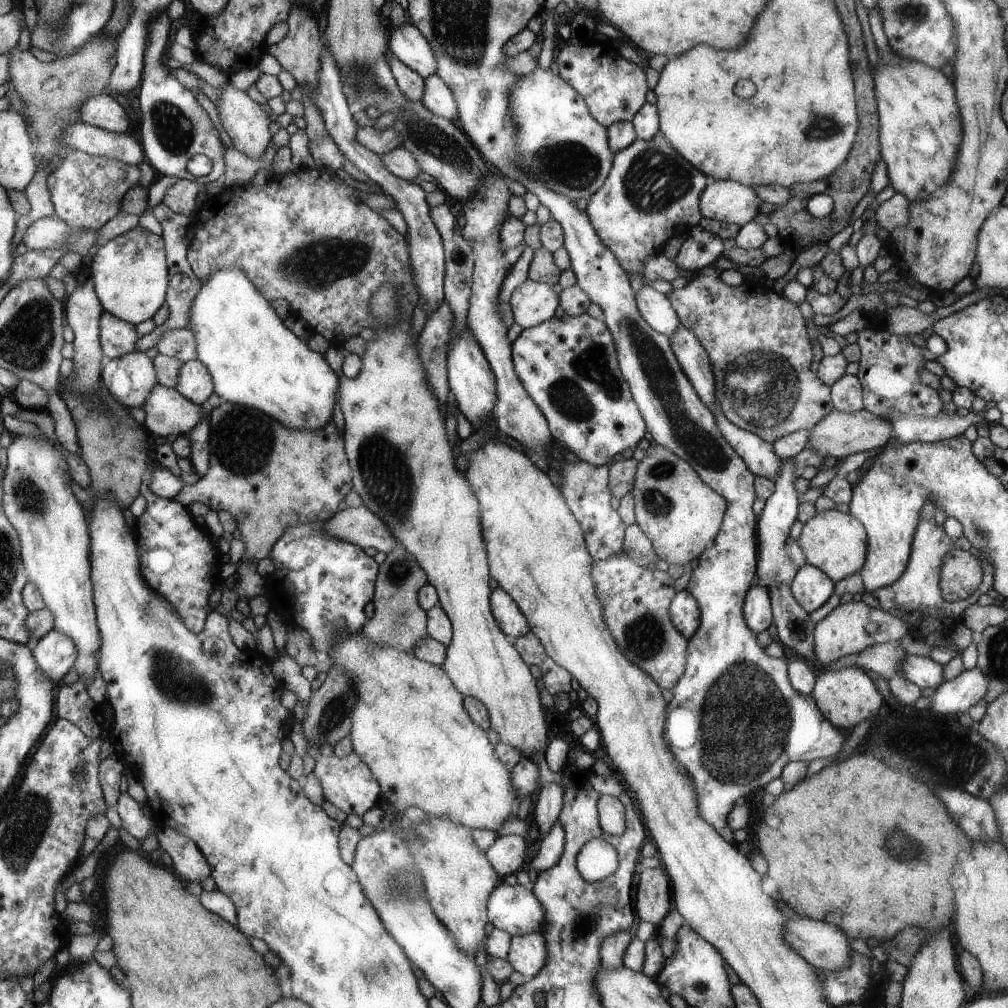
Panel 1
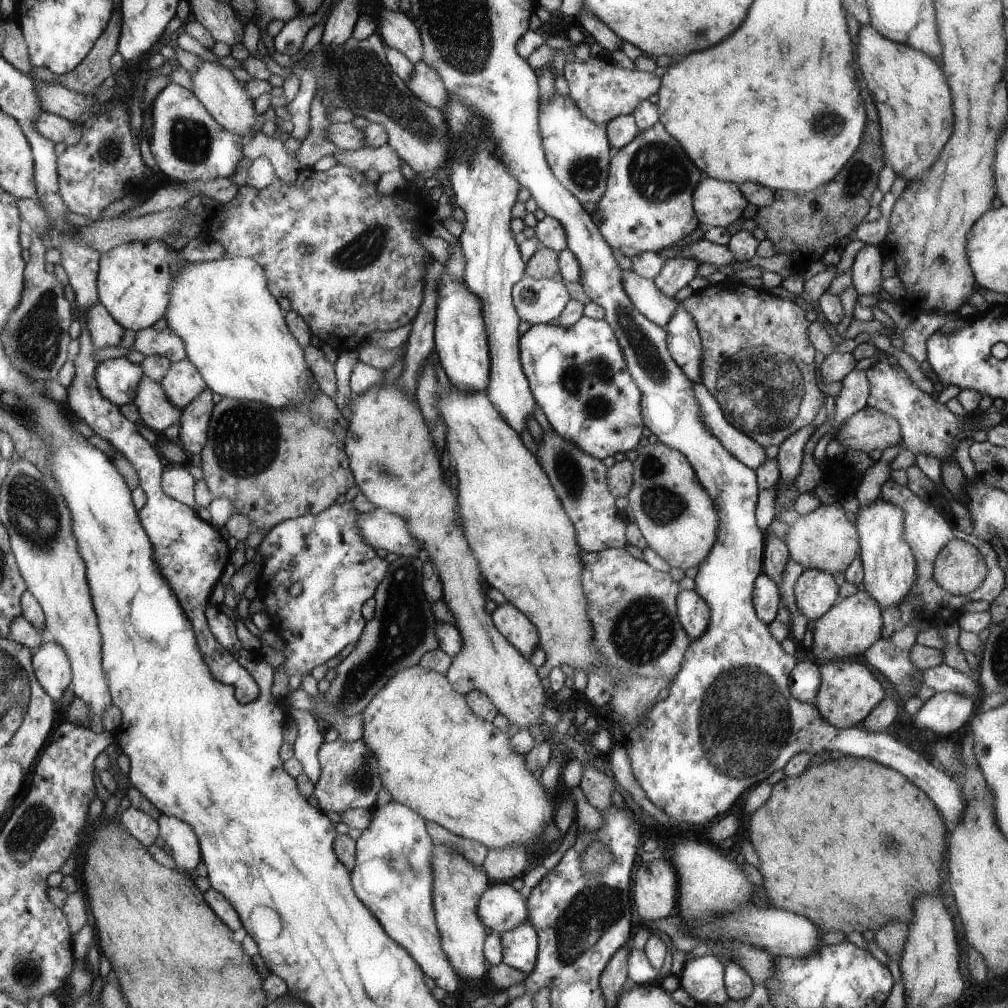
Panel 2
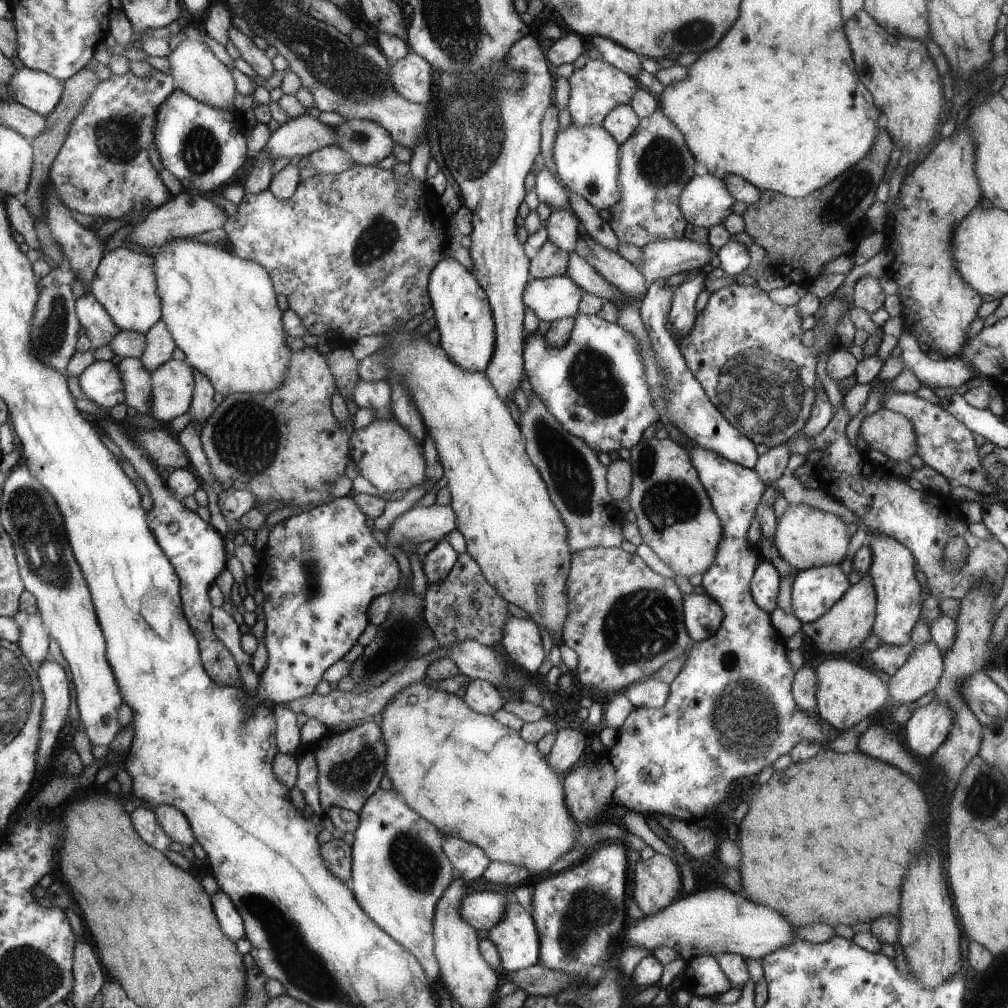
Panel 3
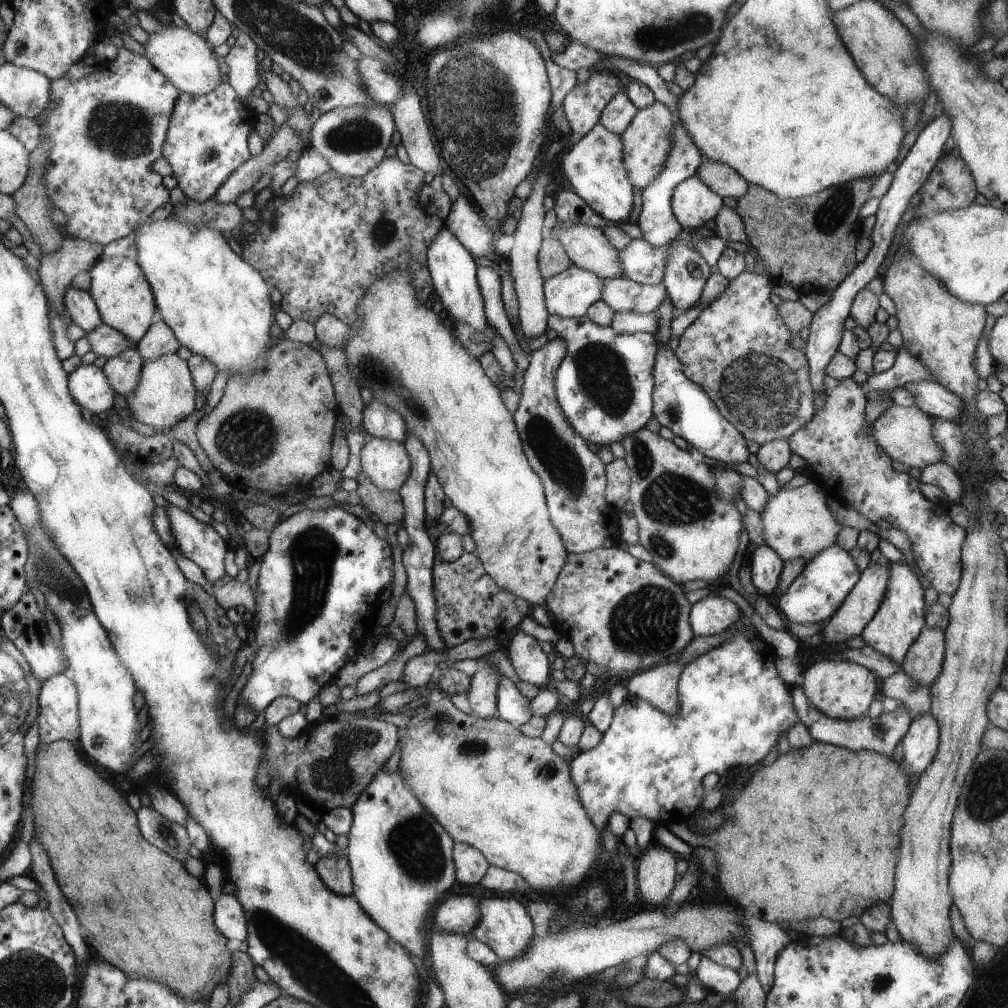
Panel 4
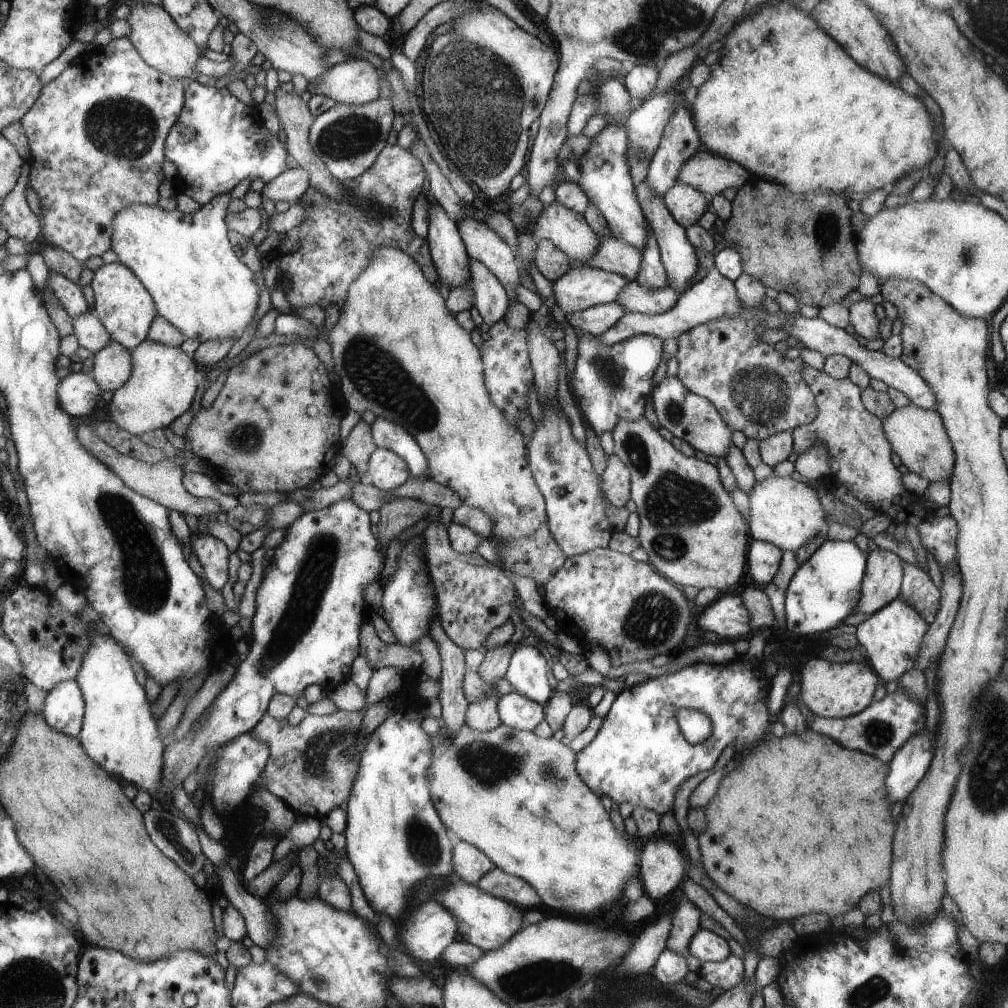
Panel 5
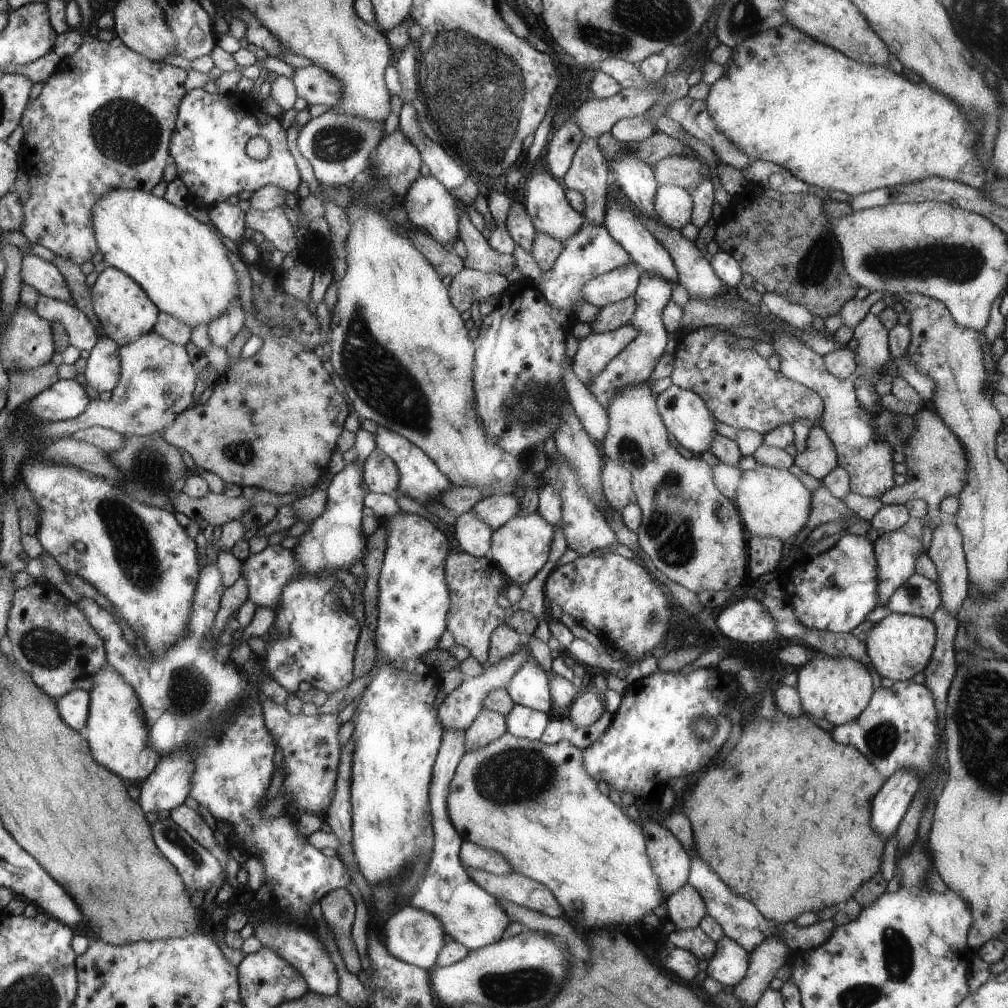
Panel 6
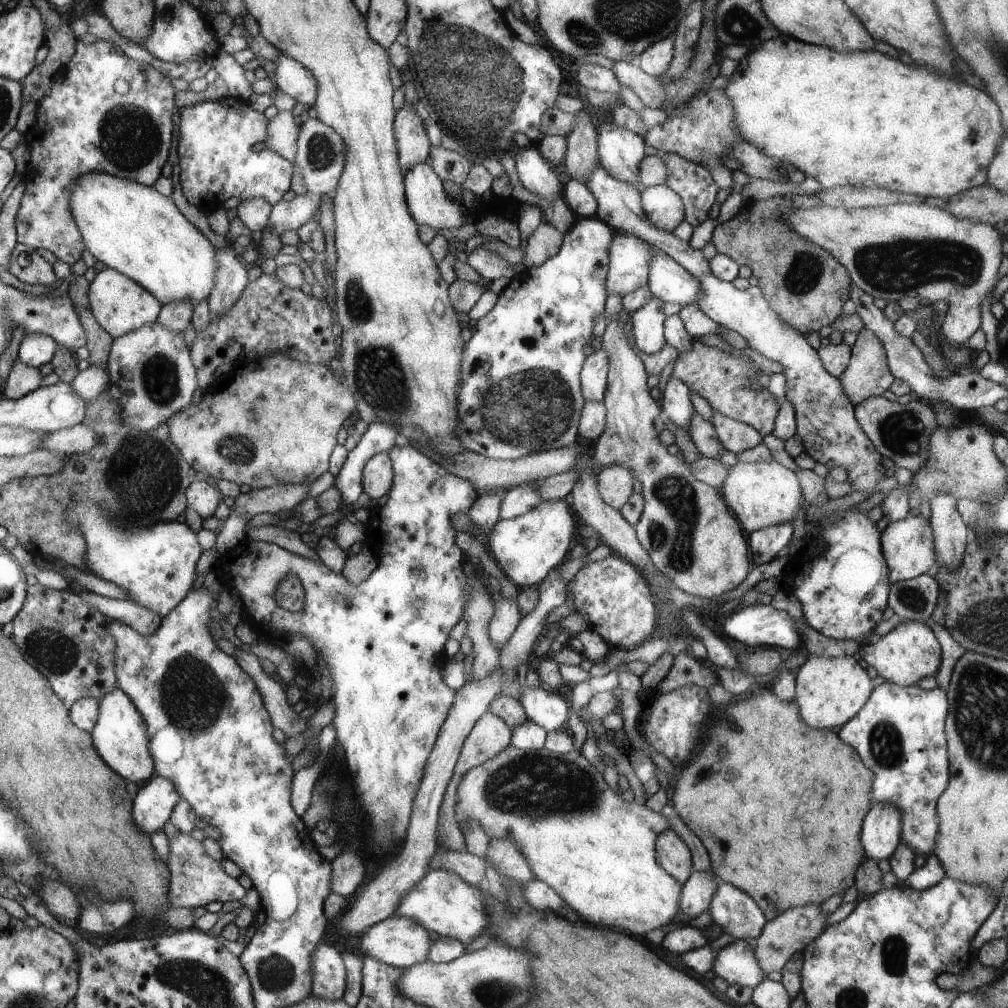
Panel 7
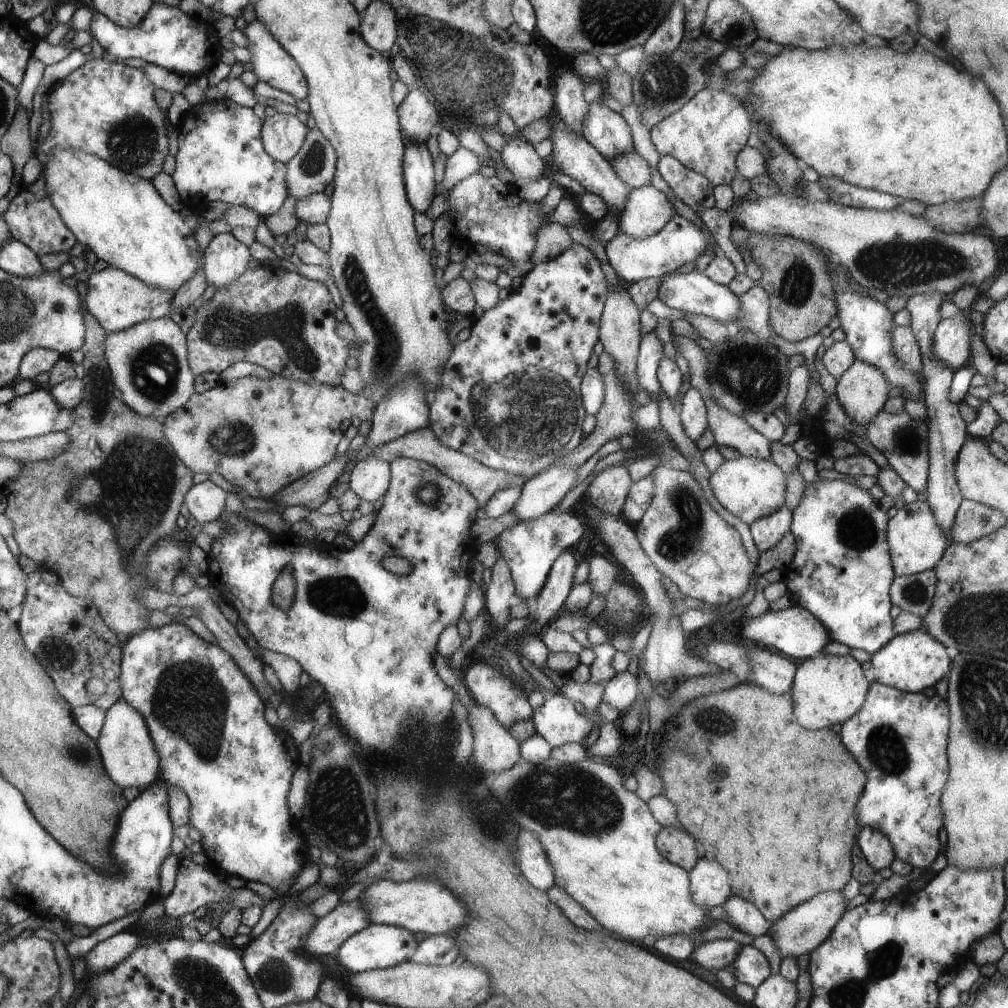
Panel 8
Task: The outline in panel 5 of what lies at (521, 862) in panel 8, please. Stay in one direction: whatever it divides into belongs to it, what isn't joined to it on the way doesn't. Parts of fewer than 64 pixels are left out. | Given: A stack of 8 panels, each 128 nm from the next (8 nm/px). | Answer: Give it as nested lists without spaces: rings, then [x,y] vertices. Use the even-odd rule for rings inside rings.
[[[458,840],[455,846],[454,874],[468,884],[476,885],[478,880],[495,866],[490,858],[472,844]]]

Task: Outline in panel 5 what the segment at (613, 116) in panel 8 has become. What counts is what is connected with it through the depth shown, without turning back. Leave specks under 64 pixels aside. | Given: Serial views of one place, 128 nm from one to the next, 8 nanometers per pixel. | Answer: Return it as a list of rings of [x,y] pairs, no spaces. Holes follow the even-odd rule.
[[[642,179],[640,184],[635,184],[636,196],[638,196],[638,202],[640,202],[640,208],[654,232],[654,238],[658,240],[658,246],[660,248],[660,256],[664,270],[666,270],[666,276],[668,276],[668,286],[672,290],[676,291],[676,294],[684,294],[686,290],[690,290],[693,281],[696,276],[696,272],[700,268],[698,264],[698,258],[696,258],[696,249],[688,242],[686,236],[686,230],[683,226],[680,226],[670,214],[670,211],[666,208],[664,201],[658,196],[658,192]]]

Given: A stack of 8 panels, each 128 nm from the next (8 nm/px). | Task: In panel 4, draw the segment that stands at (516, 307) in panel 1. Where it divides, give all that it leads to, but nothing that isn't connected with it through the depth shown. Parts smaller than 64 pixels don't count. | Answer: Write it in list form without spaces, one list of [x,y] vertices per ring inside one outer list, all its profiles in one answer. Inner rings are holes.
[[[570,266],[543,282],[548,316],[583,318],[588,308],[603,298],[604,277]]]

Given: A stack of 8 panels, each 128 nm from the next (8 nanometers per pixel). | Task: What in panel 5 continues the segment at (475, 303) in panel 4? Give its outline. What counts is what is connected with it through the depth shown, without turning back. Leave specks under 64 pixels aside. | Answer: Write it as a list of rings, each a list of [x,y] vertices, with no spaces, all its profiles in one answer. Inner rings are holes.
[[[430,202],[428,224],[425,240],[431,249],[436,272],[439,272],[440,284],[448,286],[448,289],[468,284],[471,279],[470,256],[460,236],[457,221],[448,214],[447,209]]]

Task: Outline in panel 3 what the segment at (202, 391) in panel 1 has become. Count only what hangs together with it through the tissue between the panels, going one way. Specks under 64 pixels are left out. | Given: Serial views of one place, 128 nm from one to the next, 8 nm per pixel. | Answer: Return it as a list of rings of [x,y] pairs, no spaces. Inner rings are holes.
[[[172,358],[149,374],[152,382],[150,416],[168,424],[188,413],[192,390],[195,390],[195,370],[191,365],[186,360]]]

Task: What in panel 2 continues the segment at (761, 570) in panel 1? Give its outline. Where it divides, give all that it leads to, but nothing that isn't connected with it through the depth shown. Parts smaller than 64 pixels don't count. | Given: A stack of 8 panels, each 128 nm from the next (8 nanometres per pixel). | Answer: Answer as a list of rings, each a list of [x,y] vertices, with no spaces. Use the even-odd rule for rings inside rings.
[[[810,424],[795,432],[786,442],[779,444],[779,452],[775,459],[780,468],[780,482],[772,488],[774,512],[776,513],[774,520],[778,518],[780,510],[784,510],[784,508],[795,510],[794,500],[800,492],[794,488],[794,478],[800,474],[804,462],[804,445],[816,430],[814,424]]]

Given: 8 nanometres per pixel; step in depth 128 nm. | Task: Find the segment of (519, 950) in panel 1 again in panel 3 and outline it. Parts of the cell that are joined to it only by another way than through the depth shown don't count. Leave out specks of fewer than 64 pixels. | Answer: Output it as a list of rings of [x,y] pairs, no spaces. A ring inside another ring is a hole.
[[[515,898],[508,899],[504,920],[487,931],[507,972],[534,966],[539,961],[542,943],[535,919]]]

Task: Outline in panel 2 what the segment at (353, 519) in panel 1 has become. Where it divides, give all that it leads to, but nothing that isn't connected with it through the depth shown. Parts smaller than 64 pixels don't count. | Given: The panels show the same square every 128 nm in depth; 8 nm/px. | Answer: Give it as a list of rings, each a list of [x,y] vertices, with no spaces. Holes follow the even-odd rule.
[[[383,508],[360,512],[358,528],[364,540],[376,550],[386,550],[398,556],[420,556],[420,542],[410,534],[408,522],[397,514]]]

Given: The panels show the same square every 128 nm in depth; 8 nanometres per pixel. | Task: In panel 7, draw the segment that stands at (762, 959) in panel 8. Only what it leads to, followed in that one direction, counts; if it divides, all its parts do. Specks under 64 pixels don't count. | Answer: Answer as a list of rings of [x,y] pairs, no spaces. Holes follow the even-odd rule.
[[[742,939],[720,949],[714,958],[711,974],[722,978],[729,986],[750,988],[756,988],[766,978],[755,955],[754,945]]]

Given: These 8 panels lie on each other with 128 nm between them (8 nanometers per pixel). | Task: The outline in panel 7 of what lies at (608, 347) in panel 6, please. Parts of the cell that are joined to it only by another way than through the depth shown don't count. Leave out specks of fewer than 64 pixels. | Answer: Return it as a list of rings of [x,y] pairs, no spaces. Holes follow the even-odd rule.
[[[603,347],[588,355],[580,375],[583,397],[588,402],[602,402],[607,388],[607,376],[610,368],[608,352]]]

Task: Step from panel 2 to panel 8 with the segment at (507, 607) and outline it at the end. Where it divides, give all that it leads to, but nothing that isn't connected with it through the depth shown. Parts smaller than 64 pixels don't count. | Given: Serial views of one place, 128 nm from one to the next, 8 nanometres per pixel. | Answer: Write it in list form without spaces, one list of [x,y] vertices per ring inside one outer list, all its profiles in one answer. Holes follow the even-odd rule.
[[[546,696],[539,708],[532,714],[537,734],[540,734],[552,748],[568,743],[580,743],[594,728],[595,718],[581,716],[568,697]]]

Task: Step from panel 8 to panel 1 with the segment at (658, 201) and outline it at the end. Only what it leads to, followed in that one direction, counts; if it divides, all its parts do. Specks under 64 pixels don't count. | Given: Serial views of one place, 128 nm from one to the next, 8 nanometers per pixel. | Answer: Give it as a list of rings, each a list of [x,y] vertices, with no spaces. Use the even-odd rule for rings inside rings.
[[[716,180],[708,184],[699,197],[699,208],[704,219],[720,223],[746,225],[758,214],[762,198],[756,190],[735,181]]]

